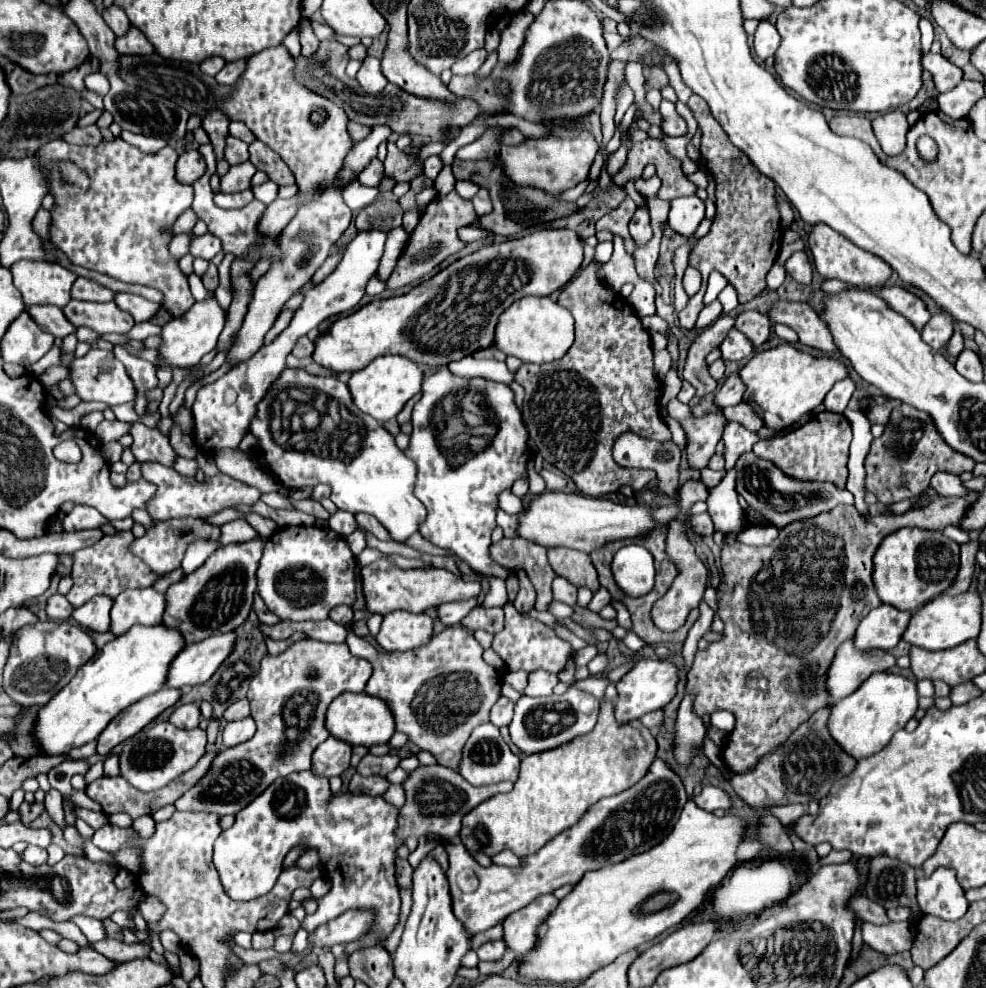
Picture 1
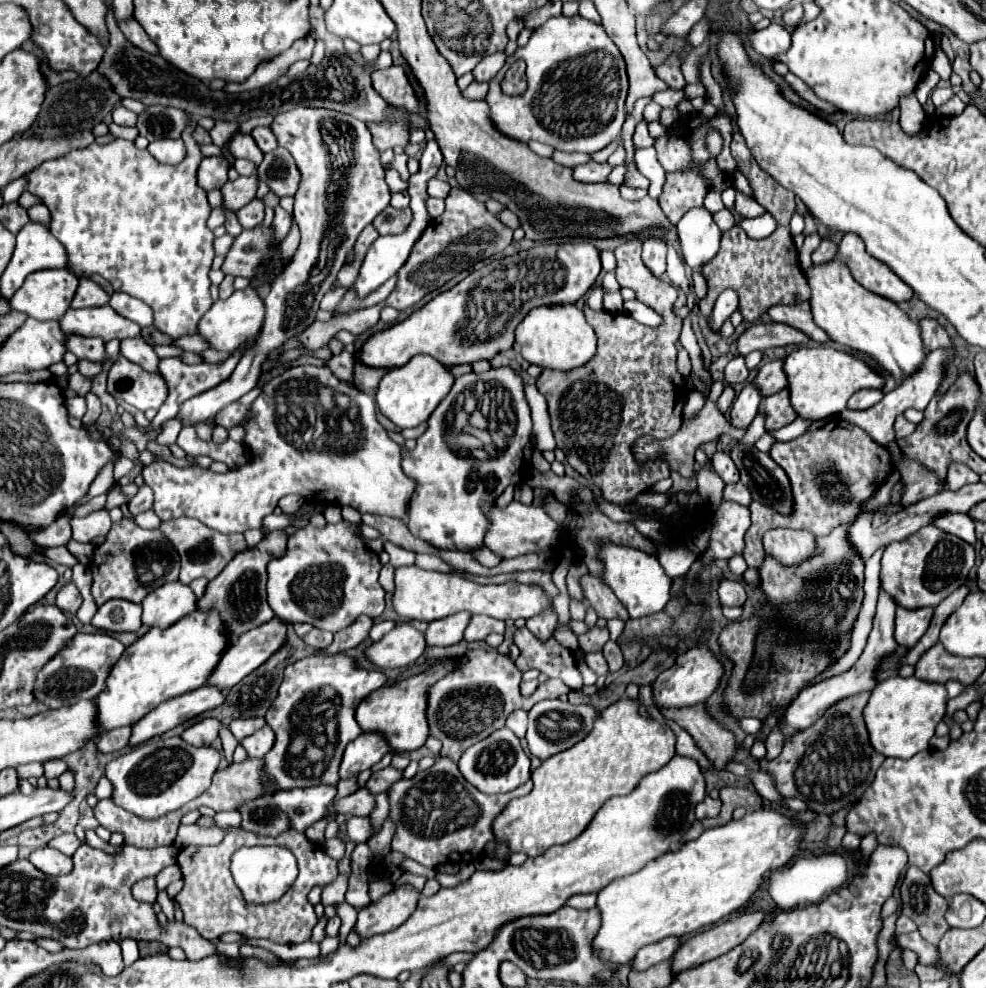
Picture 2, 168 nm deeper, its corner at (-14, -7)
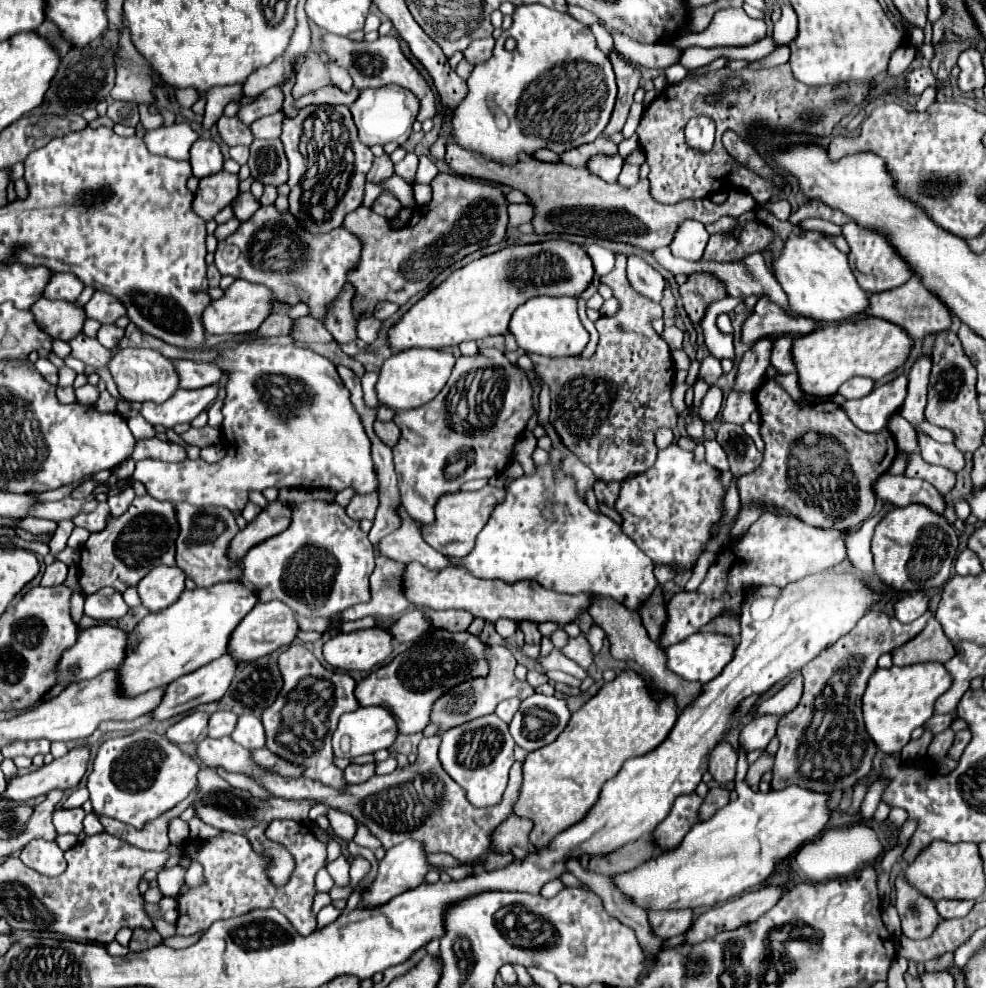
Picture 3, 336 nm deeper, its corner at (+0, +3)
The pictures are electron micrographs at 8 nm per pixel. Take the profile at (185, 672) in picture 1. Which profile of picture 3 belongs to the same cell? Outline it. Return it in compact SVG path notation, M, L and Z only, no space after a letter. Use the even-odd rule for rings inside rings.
M267 602L267 604L257 604L237 626L237 630L231 634L231 642L229 642L229 652L237 662L245 662L245 660L257 660L265 654L275 652L281 646L289 646L295 636L297 636L299 624L295 620L293 610L289 610L289 606L285 606L283 602Z

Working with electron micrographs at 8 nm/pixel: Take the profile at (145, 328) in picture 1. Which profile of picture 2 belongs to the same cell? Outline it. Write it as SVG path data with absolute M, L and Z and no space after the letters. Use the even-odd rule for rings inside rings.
M183 336L183 340L173 340L173 346L185 350L185 352L203 352L205 348L209 348L205 344L205 340L201 336Z

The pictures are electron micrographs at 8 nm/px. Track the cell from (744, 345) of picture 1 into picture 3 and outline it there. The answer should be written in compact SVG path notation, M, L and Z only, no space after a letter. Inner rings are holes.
M707 356L707 358L703 358L703 360L701 360L701 368L699 368L697 380L699 380L699 378L703 378L709 386L713 386L713 384L719 380L719 376L721 376L721 374L723 374L723 370L721 370L719 360L717 360L717 358L713 358L713 356Z

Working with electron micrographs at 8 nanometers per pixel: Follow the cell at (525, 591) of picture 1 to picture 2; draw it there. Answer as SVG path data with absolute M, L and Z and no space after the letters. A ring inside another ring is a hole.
M551 606L551 612L541 612L539 616L531 616L531 620L527 620L527 628L541 640L551 638L553 628L557 626L557 612Z

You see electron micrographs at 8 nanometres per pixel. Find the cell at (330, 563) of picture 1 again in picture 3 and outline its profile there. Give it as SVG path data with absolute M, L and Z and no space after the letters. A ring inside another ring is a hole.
M303 502L295 506L293 520L287 530L253 546L243 556L243 568L245 572L241 582L255 590L261 602L281 600L299 616L327 618L359 602L369 602L369 576L375 568L375 556L367 534L359 528L359 522L351 520L337 502Z

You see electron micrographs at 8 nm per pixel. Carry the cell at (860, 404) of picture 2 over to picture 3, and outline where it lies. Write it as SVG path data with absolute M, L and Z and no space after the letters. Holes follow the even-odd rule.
M857 376L857 378L851 378L849 382L845 382L841 386L839 394L845 398L863 398L873 390L873 386L875 386L875 382L871 378L859 378Z

